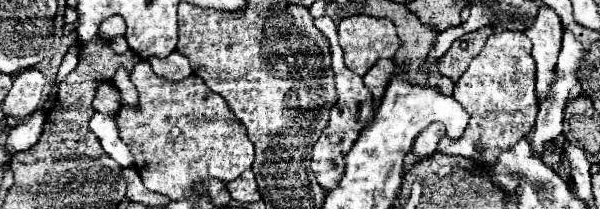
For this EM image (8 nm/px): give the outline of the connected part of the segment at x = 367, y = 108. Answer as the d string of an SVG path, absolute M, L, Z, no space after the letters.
M321 16L315 20L315 26L329 38L331 42L331 66L335 72L335 88L337 88L337 104L333 108L333 112L329 112L329 126L325 128L325 132L319 136L313 152L311 152L311 168L315 172L315 178L319 182L319 186L323 190L333 190L337 188L343 172L345 172L345 154L349 152L349 148L357 142L357 136L361 134L361 128L365 128L365 124L373 122L373 94L365 88L363 78L357 76L353 70L349 70L343 64L343 50L337 42L337 28L333 24L333 20L329 16Z

